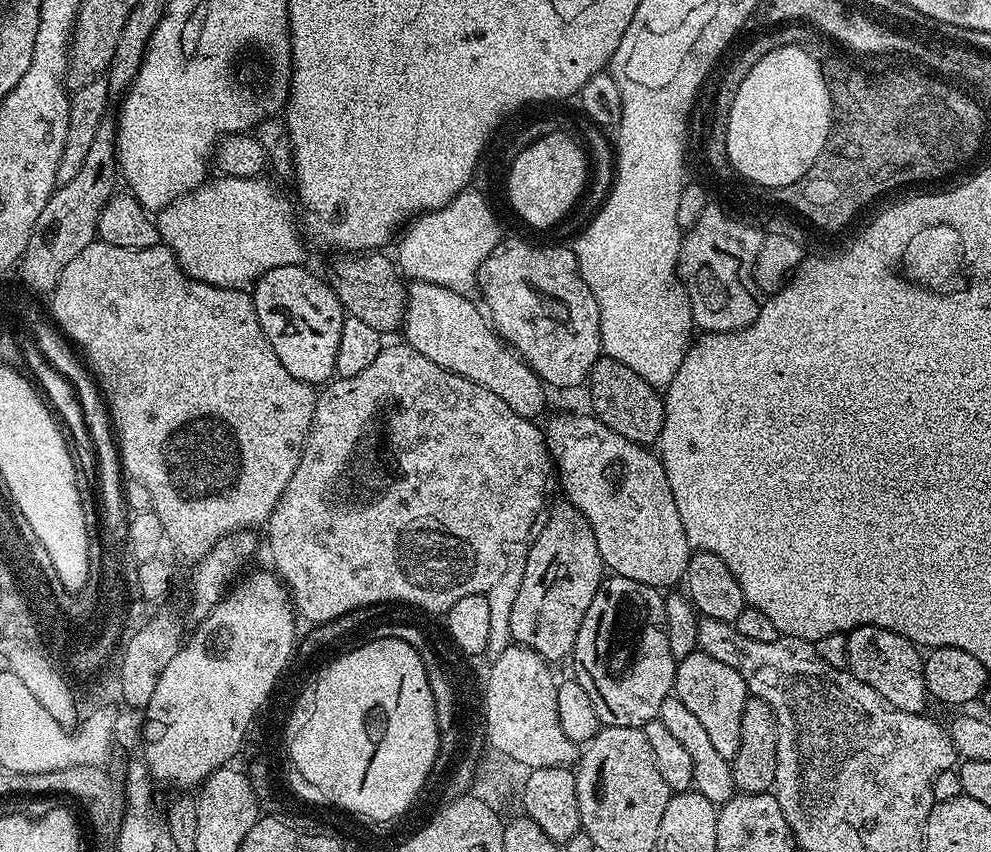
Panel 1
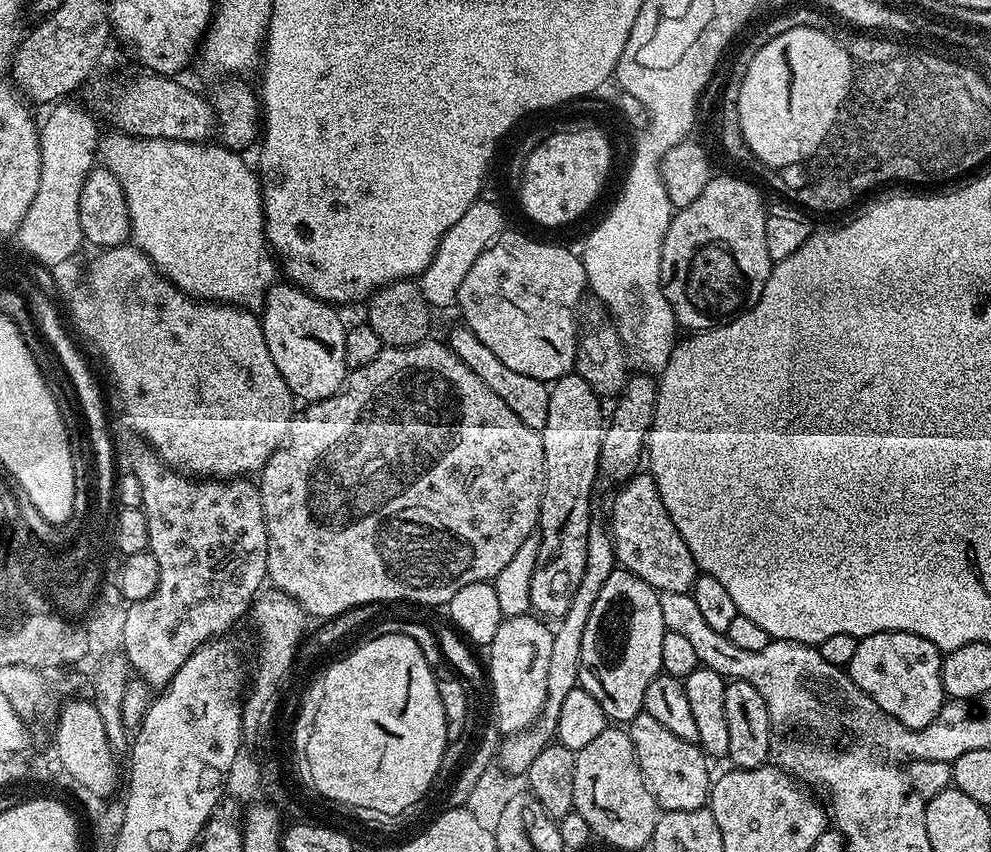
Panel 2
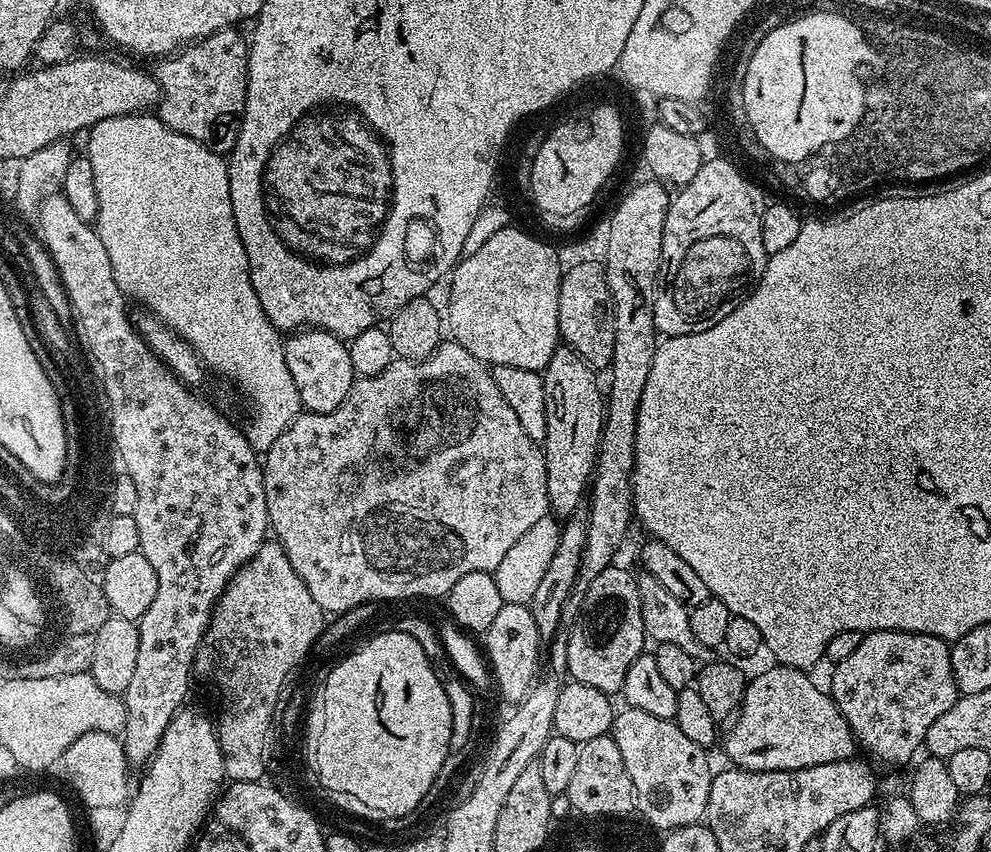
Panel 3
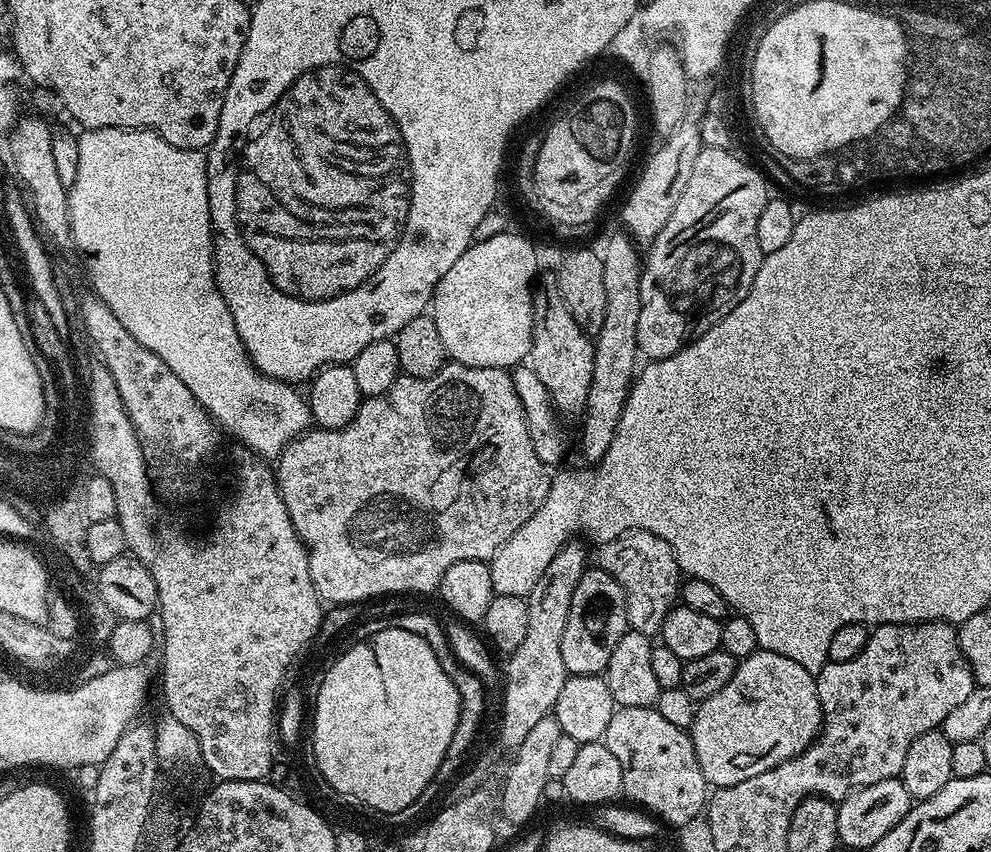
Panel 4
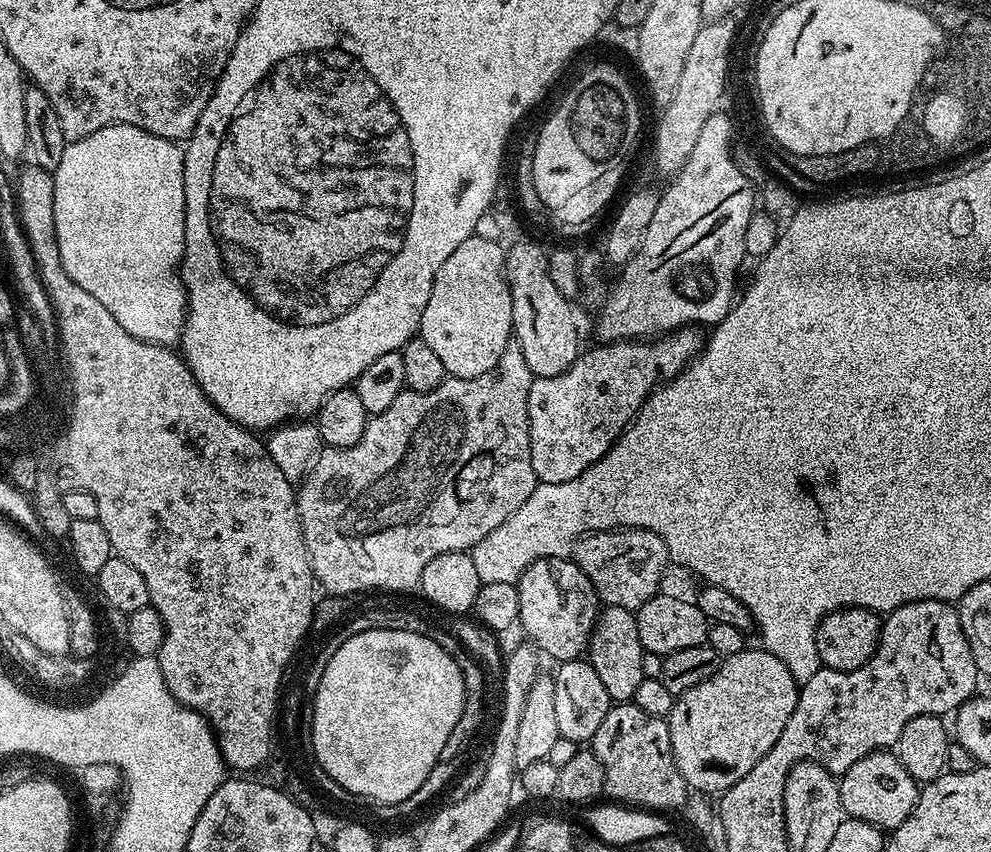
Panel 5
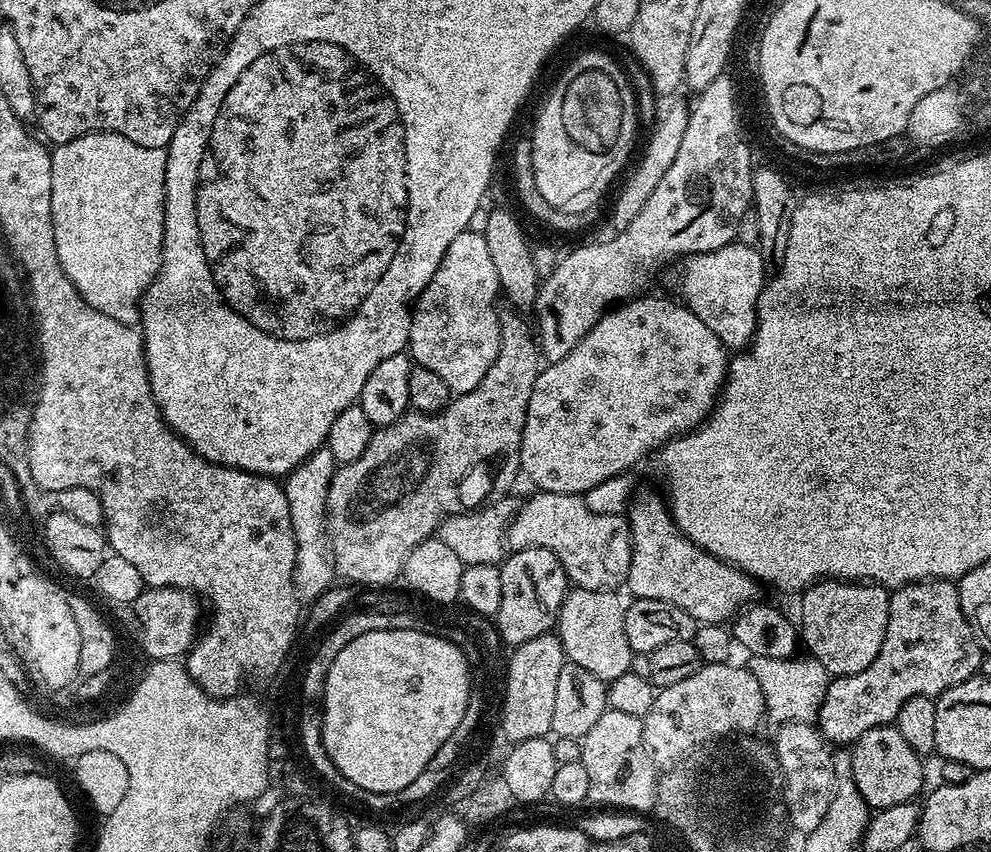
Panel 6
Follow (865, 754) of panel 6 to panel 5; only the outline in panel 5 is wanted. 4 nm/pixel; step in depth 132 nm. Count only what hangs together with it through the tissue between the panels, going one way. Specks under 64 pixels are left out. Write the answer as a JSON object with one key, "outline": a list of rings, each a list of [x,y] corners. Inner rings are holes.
{"outline":[[[892,750],[871,752],[866,754],[866,758],[858,758],[858,762],[854,762],[854,766],[850,766],[850,770],[846,770],[846,774],[839,777],[838,783],[845,817],[870,822],[881,830],[891,830],[906,822],[906,818],[914,810],[916,799],[920,796],[916,780],[910,778],[910,774],[906,774],[906,766],[902,766],[902,762]]]}

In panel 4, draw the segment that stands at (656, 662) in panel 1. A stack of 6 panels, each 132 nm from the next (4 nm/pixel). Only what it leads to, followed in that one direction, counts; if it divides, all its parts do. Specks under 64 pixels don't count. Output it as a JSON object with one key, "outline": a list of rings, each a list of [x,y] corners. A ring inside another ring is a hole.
{"outline":[[[604,568],[584,569],[570,602],[566,628],[562,630],[562,662],[573,676],[599,676],[610,662],[614,646],[629,632],[626,594]]]}

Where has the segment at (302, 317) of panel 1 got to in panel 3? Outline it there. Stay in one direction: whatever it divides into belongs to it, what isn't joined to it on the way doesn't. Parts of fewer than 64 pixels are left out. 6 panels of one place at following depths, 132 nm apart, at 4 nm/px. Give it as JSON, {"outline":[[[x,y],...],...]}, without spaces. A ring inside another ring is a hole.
{"outline":[[[321,328],[296,330],[284,340],[284,353],[286,366],[290,366],[290,378],[294,378],[300,403],[307,411],[326,414],[342,406],[346,394],[350,394],[357,374],[354,366],[350,366],[348,345],[341,337],[323,332]]]}

